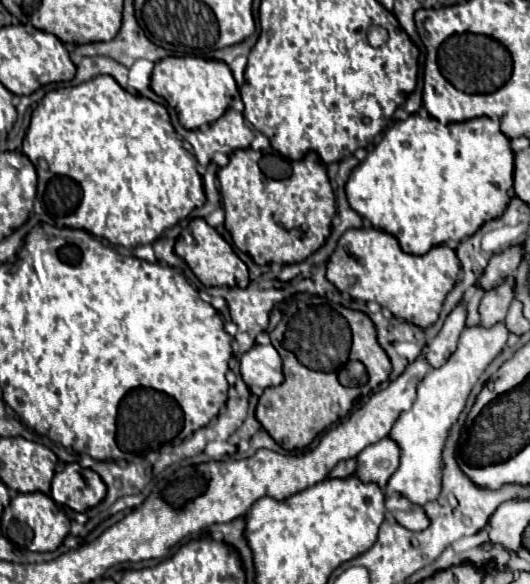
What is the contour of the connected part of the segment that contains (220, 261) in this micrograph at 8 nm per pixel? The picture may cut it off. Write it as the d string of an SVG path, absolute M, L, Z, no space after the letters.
M192 218L188 228L182 230L180 238L176 240L176 254L188 262L192 272L204 286L238 286L246 288L250 284L246 264L236 256L232 246L204 222L204 218Z

